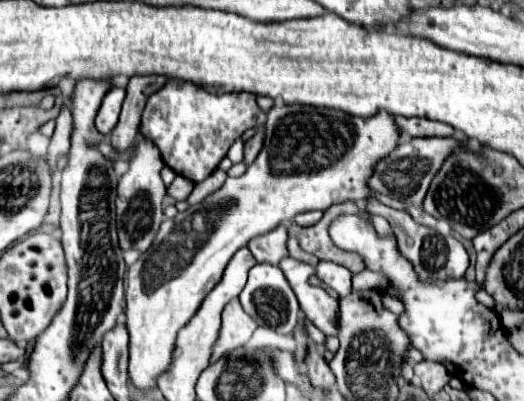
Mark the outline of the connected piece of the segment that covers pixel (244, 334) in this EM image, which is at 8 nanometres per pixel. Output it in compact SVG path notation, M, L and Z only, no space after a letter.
M232 299L222 311L222 327L218 341L212 349L210 363L216 363L230 351L244 347L256 329L256 321L242 309L238 299Z

